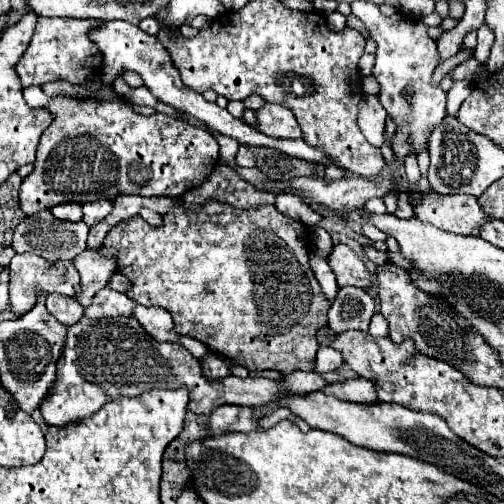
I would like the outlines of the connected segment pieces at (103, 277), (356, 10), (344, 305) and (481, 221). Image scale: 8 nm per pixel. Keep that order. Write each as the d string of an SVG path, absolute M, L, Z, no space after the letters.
M84 250L72 262L82 276L80 292L76 292L72 300L86 308L90 306L92 298L106 287L106 282L116 272L116 264L112 258L104 258L100 250Z
M354 2L352 14L366 24L372 40L378 44L372 74L380 84L380 102L398 126L392 150L398 160L404 160L412 148L416 152L426 148L432 126L442 122L446 116L446 92L440 86L432 86L432 72L440 64L436 42L426 34L428 26L424 26L420 20L404 16L402 12L386 18L378 6L370 2Z
M340 288L338 296L328 310L328 326L340 334L346 330L368 330L374 314L374 300L362 288Z
M404 190L408 194L408 202L414 206L414 214L418 220L428 222L444 232L460 234L460 236L478 236L480 228L488 222L488 214L480 208L478 200L470 194L416 194L412 190Z

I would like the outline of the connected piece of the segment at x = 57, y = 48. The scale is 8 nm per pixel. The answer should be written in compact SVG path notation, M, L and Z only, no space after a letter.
M38 18L34 36L28 50L16 64L16 74L20 76L22 86L46 84L64 80L70 84L84 84L90 78L102 74L102 52L90 40L90 30L98 28L100 20L78 20L78 18Z

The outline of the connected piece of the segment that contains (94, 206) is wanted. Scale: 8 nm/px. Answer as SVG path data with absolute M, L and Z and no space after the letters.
M106 198L90 202L90 204L84 204L84 222L88 226L94 226L100 220L104 220L110 212L112 212L112 202L106 200Z

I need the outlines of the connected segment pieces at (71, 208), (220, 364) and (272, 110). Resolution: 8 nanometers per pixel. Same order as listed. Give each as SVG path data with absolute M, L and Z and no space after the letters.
M74 202L74 204L58 204L50 212L58 220L70 220L70 222L82 220L82 206L78 202Z
M208 352L208 354L200 360L200 364L202 364L202 370L204 370L204 376L206 376L206 378L220 380L220 378L226 378L226 376L230 374L228 364L226 364L222 358L218 358L214 352Z
M266 104L264 108L256 110L256 116L258 116L258 130L266 136L286 138L286 140L302 138L296 116L284 106Z

